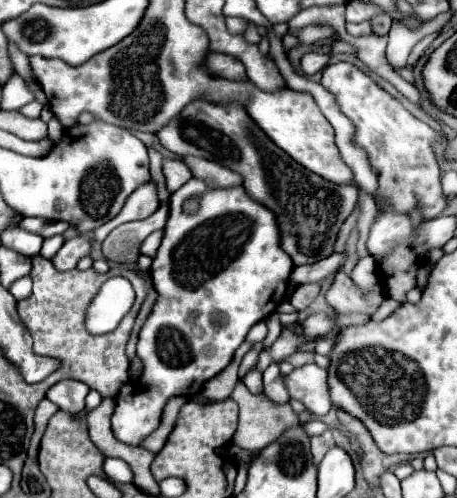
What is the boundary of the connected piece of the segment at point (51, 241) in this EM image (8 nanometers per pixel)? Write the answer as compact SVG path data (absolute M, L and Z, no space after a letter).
M51 236L51 238L45 238L45 242L43 242L43 248L41 248L41 254L43 256L47 256L47 258L53 258L57 252L59 252L59 248L63 246L63 236Z

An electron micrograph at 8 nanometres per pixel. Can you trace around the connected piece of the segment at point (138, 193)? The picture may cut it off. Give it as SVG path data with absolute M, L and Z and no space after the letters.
M151 178L151 180L147 180L145 184L137 186L137 188L127 196L121 212L119 212L115 218L111 218L107 224L99 226L99 228L93 232L93 234L95 234L95 240L97 240L97 242L103 242L113 228L117 228L117 226L121 226L121 224L125 224L125 222L143 220L145 216L151 216L151 214L157 210L157 206L159 206L157 184L155 184L155 180Z

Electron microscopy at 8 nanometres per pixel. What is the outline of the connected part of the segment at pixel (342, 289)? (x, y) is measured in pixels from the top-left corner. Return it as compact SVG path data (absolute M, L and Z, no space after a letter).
M342 270L335 274L330 290L327 292L327 302L337 312L363 312L371 316L383 300L385 300L385 292L380 283L377 283L377 288L371 292L361 292L355 288L351 278Z

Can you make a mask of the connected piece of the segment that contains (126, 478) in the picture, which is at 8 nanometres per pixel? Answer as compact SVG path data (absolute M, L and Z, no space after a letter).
M105 458L105 474L109 476L111 482L131 482L131 468L127 468L127 463L119 458Z

